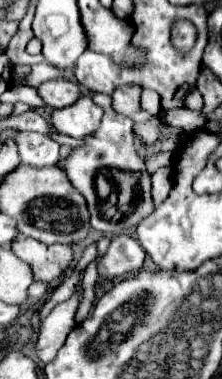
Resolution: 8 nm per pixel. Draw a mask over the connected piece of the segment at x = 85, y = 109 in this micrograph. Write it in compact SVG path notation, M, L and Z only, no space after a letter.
M81 96L73 106L55 110L51 124L59 134L85 138L99 128L101 118L103 118L103 108L97 106L89 96Z

